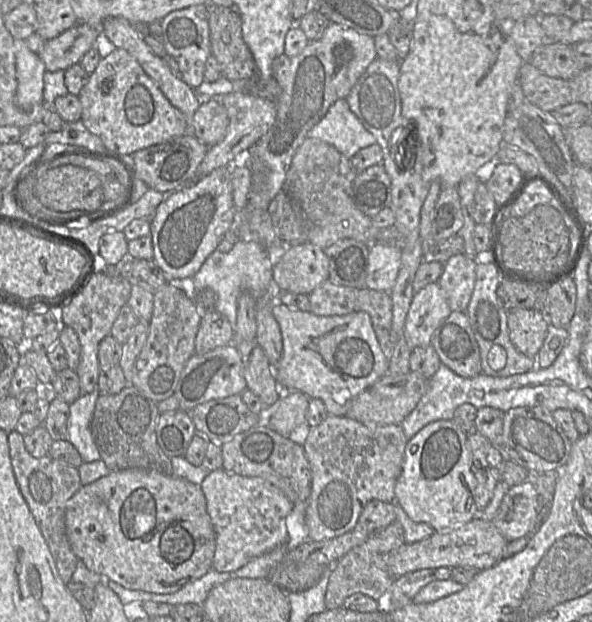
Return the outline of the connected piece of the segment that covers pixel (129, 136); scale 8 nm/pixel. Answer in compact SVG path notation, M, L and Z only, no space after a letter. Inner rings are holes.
M97 39L93 47L97 47L101 58L94 72L89 75L88 82L77 95L82 106L80 121L91 133L102 140L110 153L131 155L190 131L190 125L182 112L170 103L133 56L124 49L111 47L105 42L97 42Z

